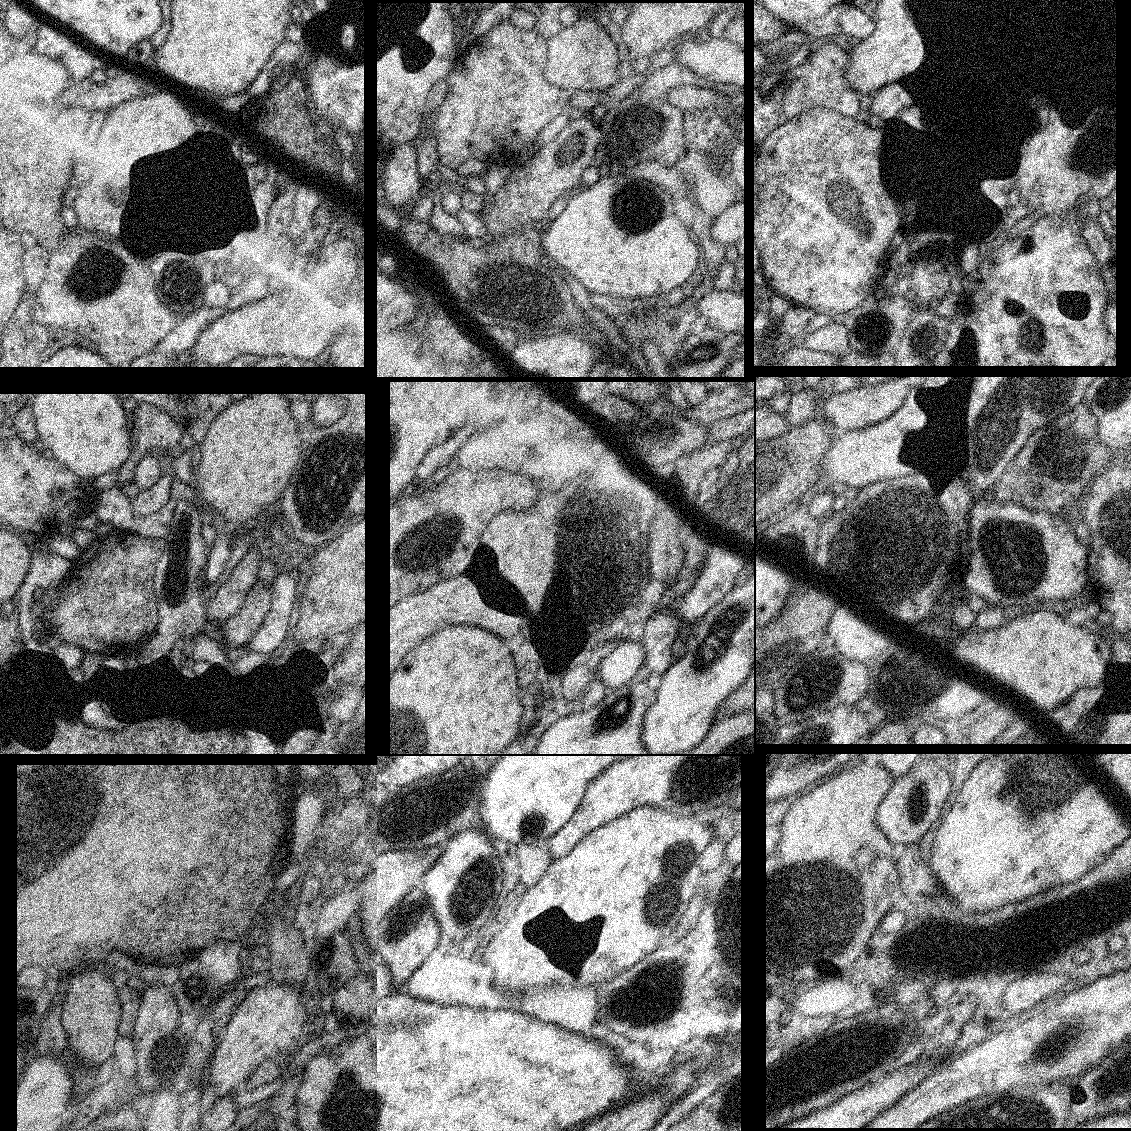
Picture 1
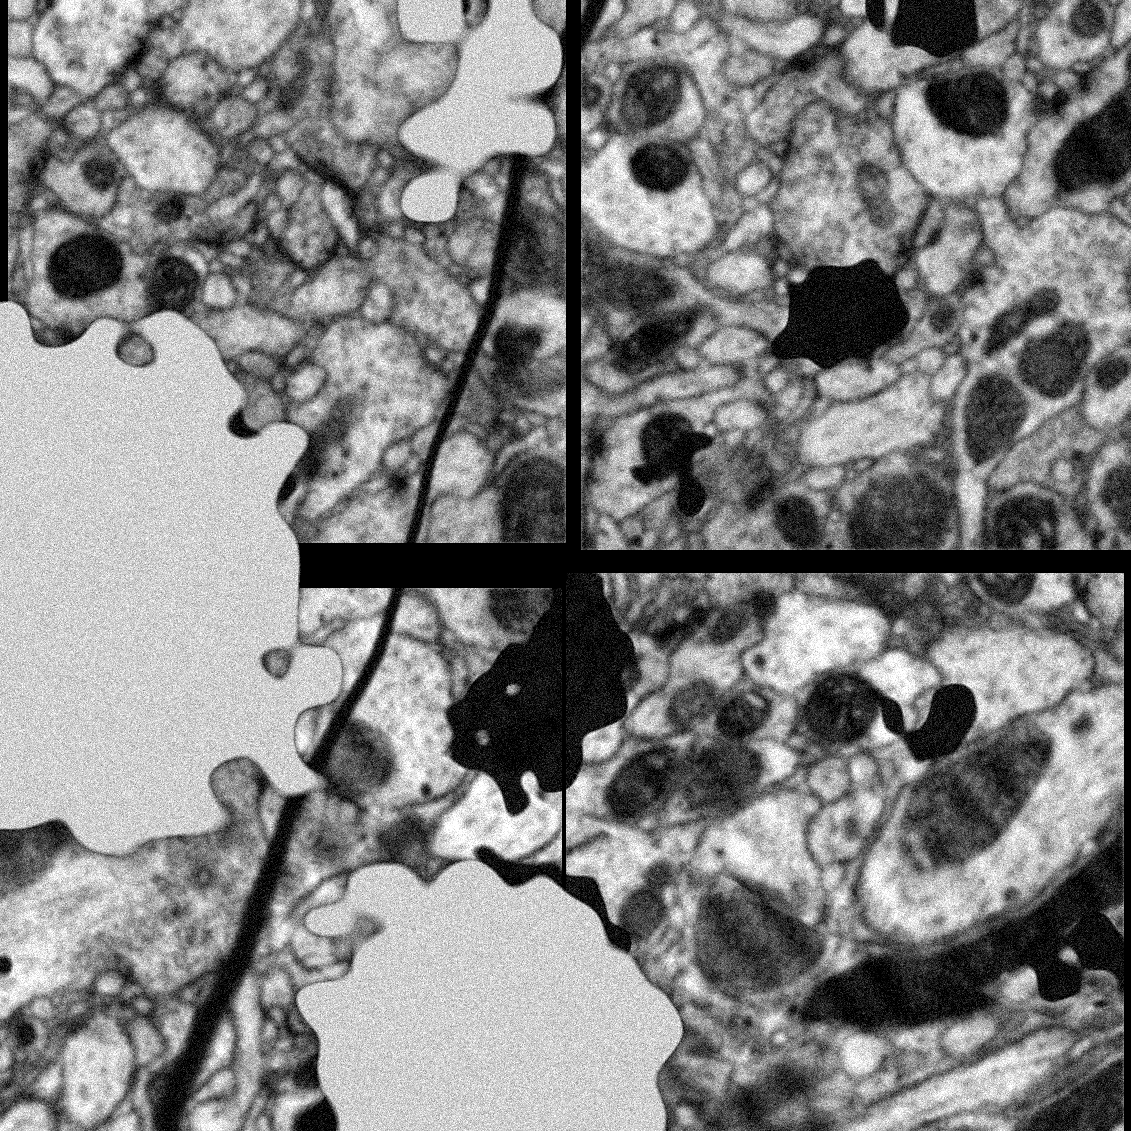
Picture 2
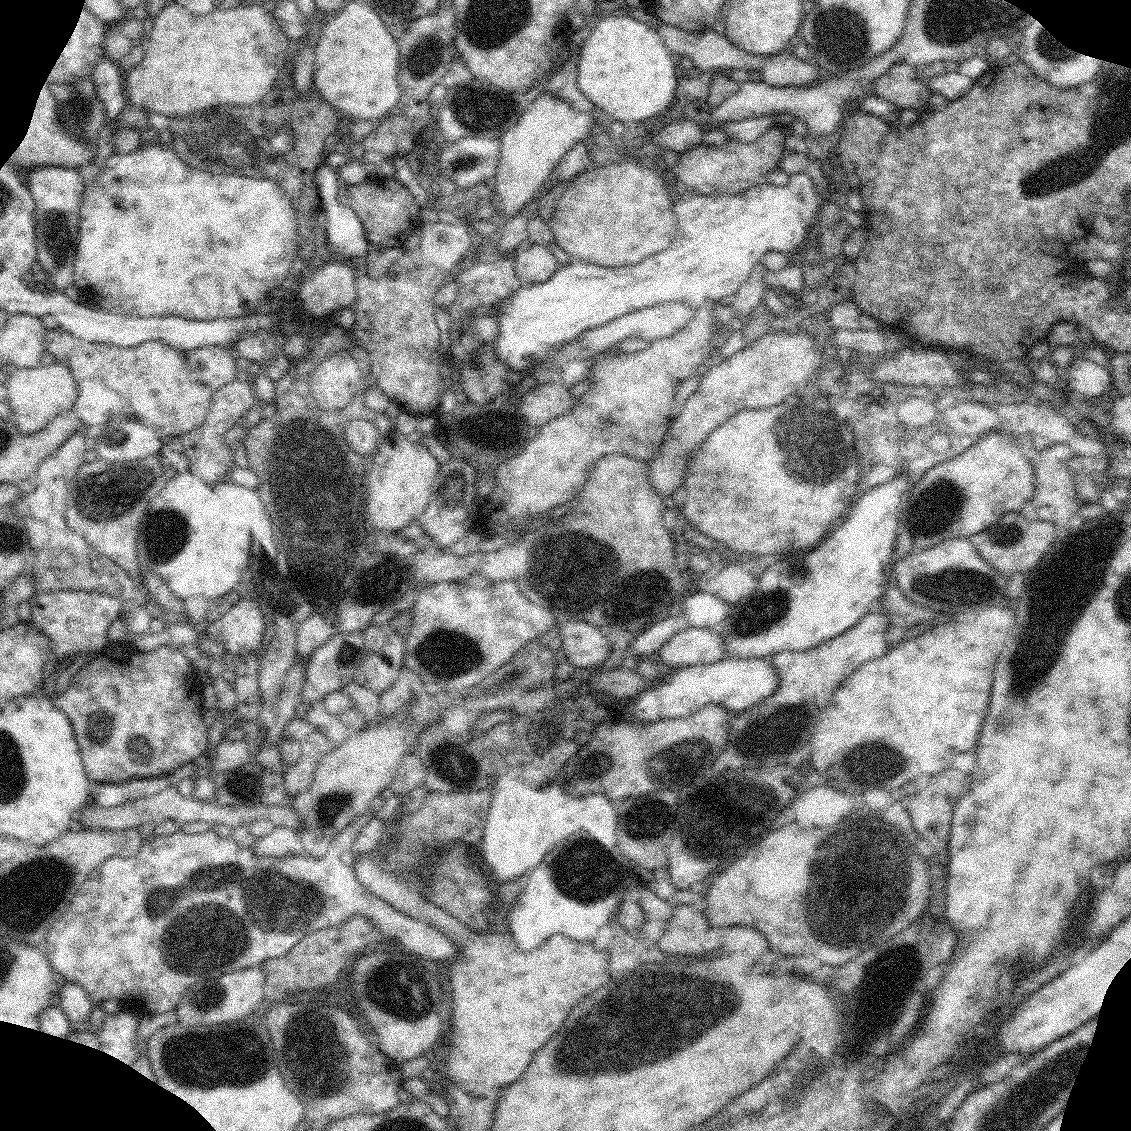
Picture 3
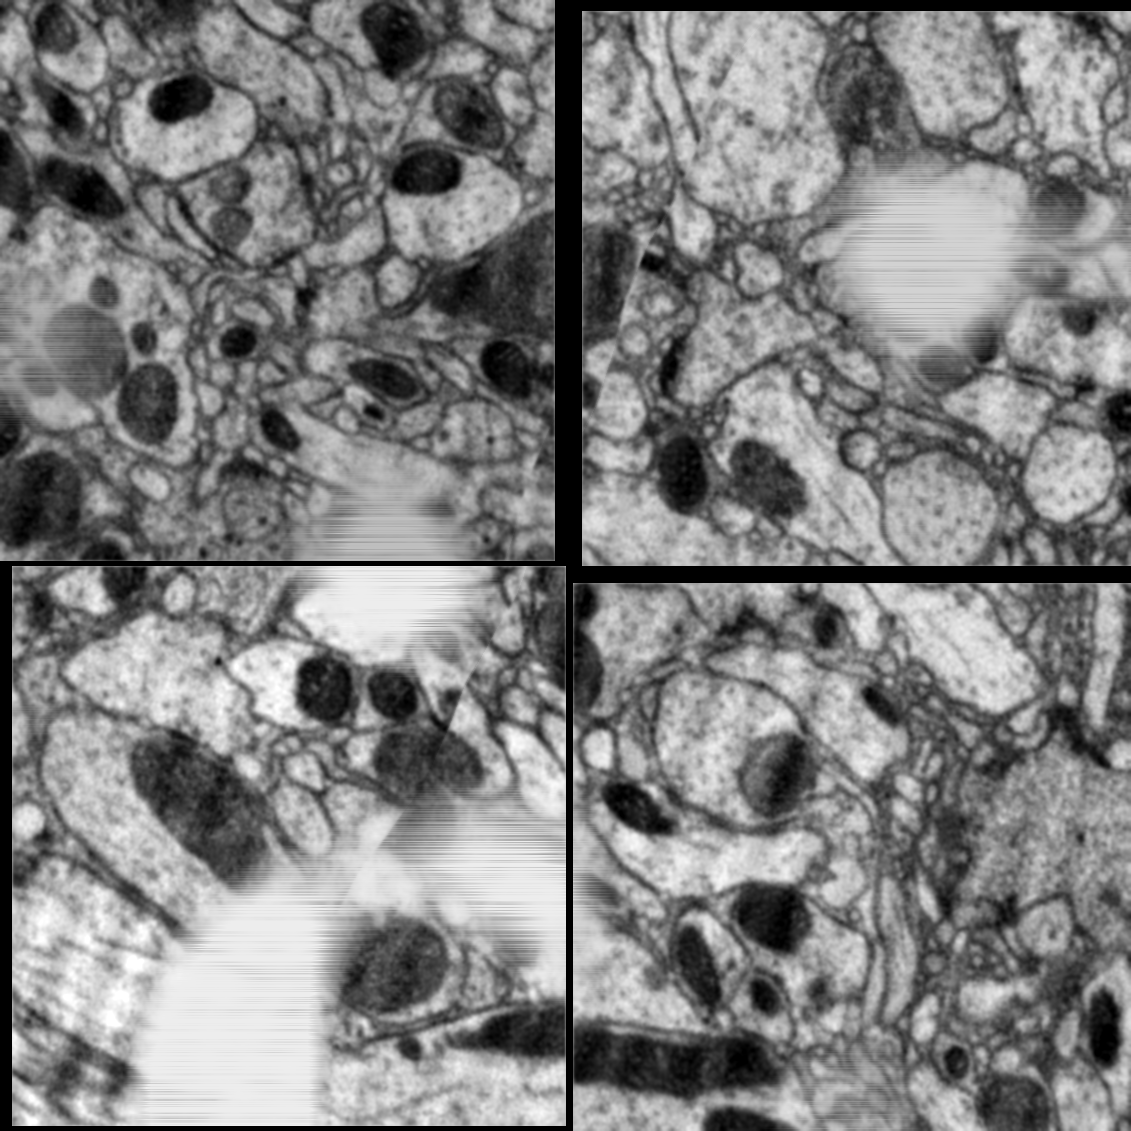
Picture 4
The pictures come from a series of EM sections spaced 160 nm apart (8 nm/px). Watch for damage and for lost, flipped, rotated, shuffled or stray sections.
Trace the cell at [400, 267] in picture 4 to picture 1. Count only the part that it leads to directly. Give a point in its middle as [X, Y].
[729, 312]

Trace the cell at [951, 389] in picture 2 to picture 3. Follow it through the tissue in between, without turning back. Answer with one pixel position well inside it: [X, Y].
[282, 842]

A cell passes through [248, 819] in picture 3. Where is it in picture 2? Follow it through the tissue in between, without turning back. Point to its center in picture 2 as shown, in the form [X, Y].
[944, 263]

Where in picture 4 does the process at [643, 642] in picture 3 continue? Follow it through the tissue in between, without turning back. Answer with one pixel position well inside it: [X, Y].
[556, 698]

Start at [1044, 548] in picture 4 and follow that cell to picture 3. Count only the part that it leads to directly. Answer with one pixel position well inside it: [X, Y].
[680, 137]

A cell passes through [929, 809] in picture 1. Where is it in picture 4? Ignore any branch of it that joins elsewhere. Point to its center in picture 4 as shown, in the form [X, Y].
[297, 812]

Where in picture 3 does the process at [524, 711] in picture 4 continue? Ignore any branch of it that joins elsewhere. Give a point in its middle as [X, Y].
[619, 684]

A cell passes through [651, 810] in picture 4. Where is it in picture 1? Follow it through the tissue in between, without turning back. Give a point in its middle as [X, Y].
[531, 795]

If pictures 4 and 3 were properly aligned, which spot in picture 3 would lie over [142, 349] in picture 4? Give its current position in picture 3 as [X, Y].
[223, 878]

